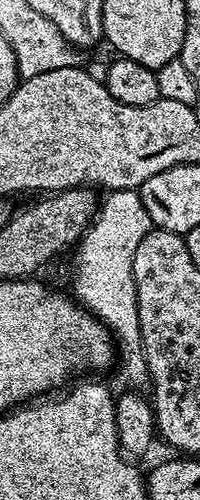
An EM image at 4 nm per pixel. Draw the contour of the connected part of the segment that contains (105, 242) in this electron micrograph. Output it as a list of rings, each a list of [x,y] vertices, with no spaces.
[[[115,189],[106,197],[109,198],[100,202],[93,224],[85,230],[84,237],[76,246],[77,258],[73,261],[73,273],[77,276],[77,282],[74,283],[72,292],[81,308],[88,309],[100,319],[115,338],[115,347],[119,352],[115,375],[115,381],[120,385],[118,388],[123,391],[146,392],[152,386],[152,381],[149,368],[145,366],[145,353],[141,350],[133,264],[135,251],[139,248],[143,235],[147,235],[154,224],[151,215],[147,213],[147,207],[143,207],[143,199],[138,190]]]

